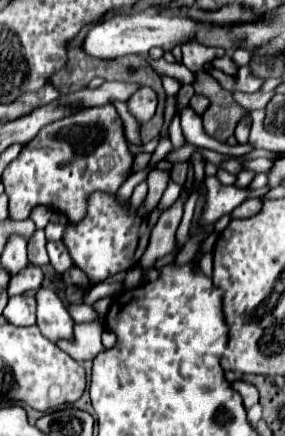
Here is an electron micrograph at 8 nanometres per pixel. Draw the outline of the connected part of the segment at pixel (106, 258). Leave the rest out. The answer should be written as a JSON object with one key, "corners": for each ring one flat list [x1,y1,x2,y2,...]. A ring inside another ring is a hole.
{"corners":[[93,194,89,198,89,214,77,224,77,228,67,228,63,234,63,242,69,248,69,254,93,282,101,282,117,272,129,270,139,264,151,230,147,228,149,212,129,214,125,204,117,204,113,194]]}

